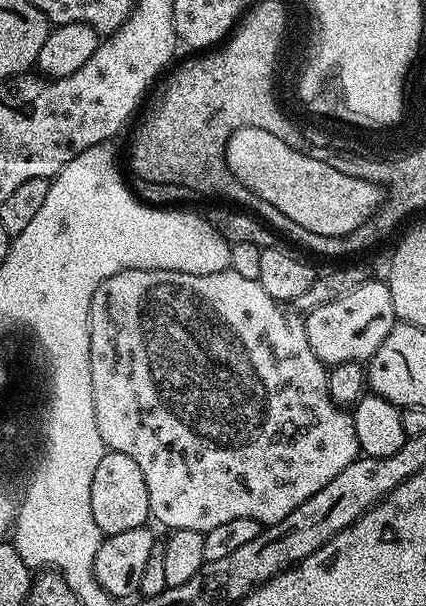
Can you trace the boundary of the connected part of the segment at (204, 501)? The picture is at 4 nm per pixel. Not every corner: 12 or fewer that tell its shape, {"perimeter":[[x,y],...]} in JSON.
{"perimeter":[[110,275],[99,434],[165,530],[286,519],[361,456],[304,317]]}

